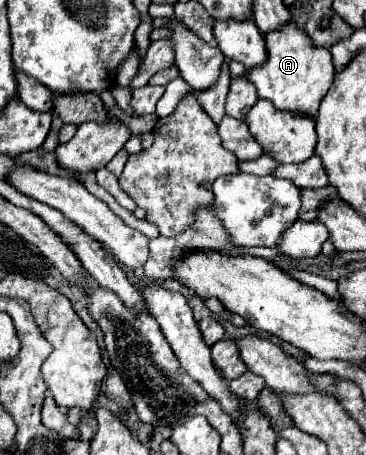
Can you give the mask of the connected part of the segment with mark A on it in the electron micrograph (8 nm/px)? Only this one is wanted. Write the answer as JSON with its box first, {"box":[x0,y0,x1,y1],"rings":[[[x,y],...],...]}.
{"box":[246,21,334,117],"rings":[[[288,21],[286,27],[278,27],[278,31],[264,33],[264,41],[268,59],[260,67],[252,67],[250,71],[246,71],[246,79],[252,81],[258,89],[258,95],[272,101],[276,109],[316,117],[320,101],[324,99],[334,79],[330,51],[316,47],[294,21]]]}

